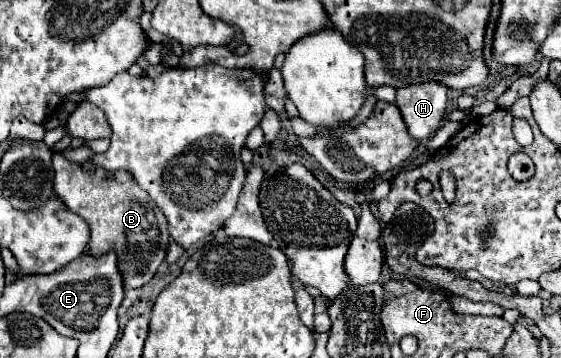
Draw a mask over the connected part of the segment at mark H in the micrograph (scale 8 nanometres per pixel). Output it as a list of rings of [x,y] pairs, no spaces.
[[[425,82],[399,88],[395,104],[403,114],[409,134],[417,140],[425,140],[435,134],[445,120],[447,86]]]

